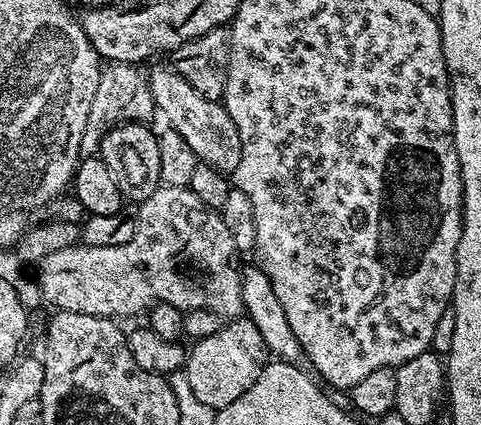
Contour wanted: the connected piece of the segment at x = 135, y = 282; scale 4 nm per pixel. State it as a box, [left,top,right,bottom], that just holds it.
[34,185,245,319]

